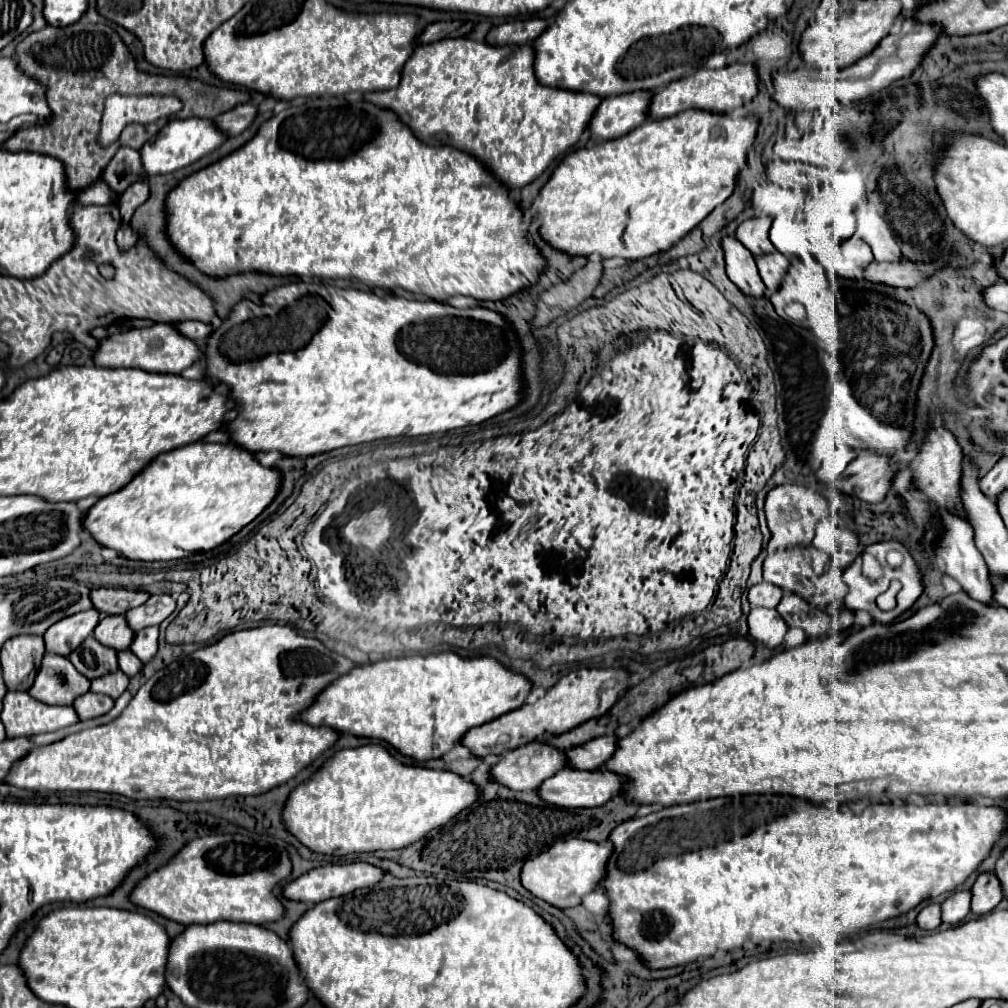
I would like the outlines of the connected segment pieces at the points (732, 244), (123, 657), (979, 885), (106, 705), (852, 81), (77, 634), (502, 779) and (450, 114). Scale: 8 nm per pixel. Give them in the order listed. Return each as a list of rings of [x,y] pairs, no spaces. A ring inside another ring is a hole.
[[[735,236],[723,238],[723,250],[725,250],[727,276],[743,294],[749,294],[753,298],[771,296],[769,288],[759,278],[755,258],[741,242],[737,242]]]
[[[123,650],[117,654],[119,656],[119,668],[127,674],[127,676],[135,676],[143,670],[143,662],[131,652],[131,650]]]
[[[981,874],[977,878],[977,882],[973,884],[973,902],[971,902],[971,912],[977,916],[989,914],[991,910],[995,910],[995,906],[1001,902],[1003,892],[999,886],[999,880],[995,874]]]
[[[87,692],[87,694],[79,696],[77,702],[73,702],[73,708],[75,708],[79,720],[91,720],[91,718],[107,714],[113,708],[113,704],[115,704],[115,700],[105,694]]]
[[[903,16],[899,34],[889,34],[887,38],[883,38],[877,44],[877,48],[871,54],[863,56],[859,62],[855,62],[839,72],[839,78],[837,78],[839,102],[847,106],[849,102],[865,100],[865,98],[873,96],[875,92],[889,88],[893,82],[911,76],[921,66],[923,58],[933,48],[933,44],[941,38],[941,34],[943,34],[941,26],[933,26],[933,22],[917,22],[917,18]]]
[[[95,608],[73,614],[59,620],[45,632],[45,648],[49,654],[69,656],[99,624],[99,612]]]
[[[531,742],[515,748],[493,764],[493,778],[511,790],[533,790],[541,786],[545,778],[557,774],[565,766],[565,754],[569,750],[553,750],[545,742]]]
[[[447,38],[431,44],[419,44],[413,58],[403,66],[401,84],[393,90],[369,92],[365,98],[383,108],[393,108],[405,124],[413,126],[415,136],[429,144],[449,144],[463,152],[473,152],[481,162],[513,190],[539,178],[547,166],[587,130],[591,116],[597,112],[601,98],[589,92],[573,92],[543,86],[535,76],[533,44],[491,46],[471,38]]]

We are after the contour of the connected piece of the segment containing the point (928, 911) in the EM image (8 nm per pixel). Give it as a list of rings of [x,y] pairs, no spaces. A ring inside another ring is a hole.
[[[939,904],[925,906],[917,916],[917,926],[923,930],[935,930],[941,924],[941,908]]]

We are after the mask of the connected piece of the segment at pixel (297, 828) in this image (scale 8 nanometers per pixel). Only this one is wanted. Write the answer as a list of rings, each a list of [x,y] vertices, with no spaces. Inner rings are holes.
[[[365,744],[353,750],[339,750],[331,760],[327,760],[321,770],[317,774],[313,774],[307,782],[303,782],[301,786],[297,786],[283,810],[283,822],[287,826],[289,832],[293,832],[305,846],[309,846],[313,852],[323,852],[323,854],[353,854],[353,852],[373,852],[373,850],[399,850],[409,846],[409,842],[417,842],[417,838],[425,838],[425,834],[429,834],[429,830],[437,830],[437,826],[443,826],[445,822],[449,822],[449,818],[453,818],[453,814],[461,814],[461,810],[465,810],[465,806],[469,806],[469,802],[473,802],[473,798],[477,798],[477,786],[473,786],[471,780],[449,772],[449,770],[431,770],[431,768],[423,768],[423,766],[415,766],[415,764],[403,764],[401,760],[397,760],[385,746],[381,744]]]

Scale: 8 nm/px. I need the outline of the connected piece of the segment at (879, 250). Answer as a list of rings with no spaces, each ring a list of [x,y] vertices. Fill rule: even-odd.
[[[861,204],[857,208],[857,216],[857,230],[861,232],[861,238],[871,246],[875,262],[901,262],[903,254],[895,234],[889,224],[875,212],[875,208],[871,204]]]

